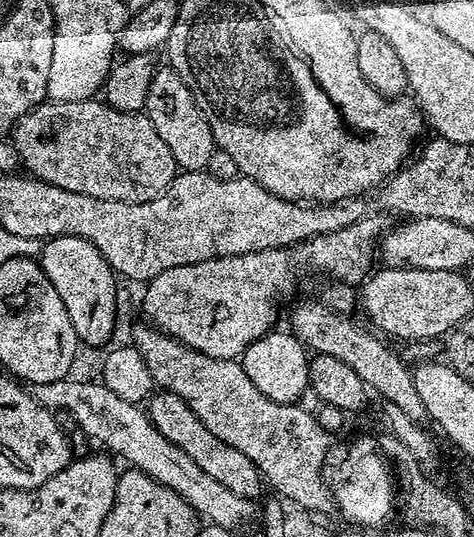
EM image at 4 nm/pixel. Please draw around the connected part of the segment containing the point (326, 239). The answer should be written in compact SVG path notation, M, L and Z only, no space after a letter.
M363 215L362 219L352 226L344 226L335 232L302 240L287 248L256 250L252 254L235 256L217 256L215 260L205 260L188 266L172 266L172 270L156 274L156 278L152 278L145 285L146 293L142 296L142 308L146 311L145 319L192 350L208 354L208 358L238 360L248 350L248 346L252 346L252 342L266 336L277 325L274 323L278 320L278 303L297 290L298 279L305 272L319 272L323 278L349 286L361 285L371 275L375 267L374 260L376 264L376 249L379 247L380 237L392 227L389 215L378 215L382 216Z

